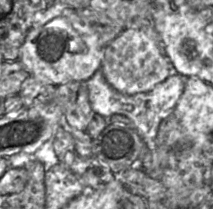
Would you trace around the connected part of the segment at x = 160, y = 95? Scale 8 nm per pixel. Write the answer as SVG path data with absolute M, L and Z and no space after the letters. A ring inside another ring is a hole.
M98 69L86 81L89 102L94 113L98 113L110 122L113 114L123 114L133 122L133 128L140 135L150 151L154 151L159 125L170 116L185 88L185 77L178 73L170 75L166 80L157 84L149 92L126 95L115 90L105 79L101 69Z

